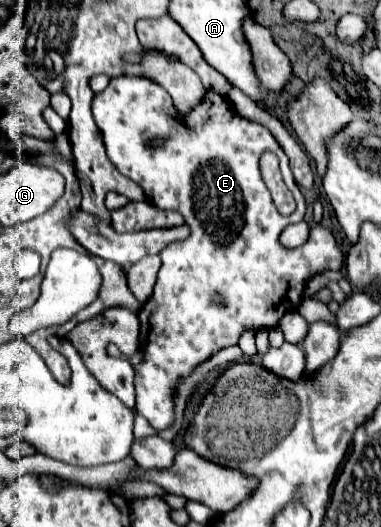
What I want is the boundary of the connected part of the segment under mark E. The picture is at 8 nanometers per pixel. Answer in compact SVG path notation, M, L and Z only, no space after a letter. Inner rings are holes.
M118 76L118 78L112 78L112 80L110 80L110 84L106 86L106 90L102 90L100 94L94 96L92 114L94 114L96 126L102 130L104 144L106 144L106 154L108 154L108 158L112 160L112 164L114 164L124 176L128 176L130 180L138 182L138 184L144 188L146 198L152 200L158 208L178 210L178 212L184 216L186 224L190 226L190 238L180 240L180 242L174 242L174 244L168 244L168 246L160 252L162 268L160 268L160 272L158 272L158 280L156 280L156 284L154 284L154 292L152 292L152 296L148 298L148 302L142 304L142 308L140 308L140 312L138 312L142 362L138 362L138 364L134 366L134 372L136 372L136 380L134 380L134 382L136 382L136 408L138 408L138 412L142 412L142 416L146 416L146 420L148 420L156 430L164 430L164 428L170 428L170 426L174 424L174 394L176 394L176 388L178 388L178 384L180 384L182 378L190 376L190 372L192 372L196 366L200 366L202 362L206 362L208 358L212 358L212 356L214 356L216 352L220 352L222 348L236 346L244 330L254 330L254 332L258 332L258 330L264 330L264 328L266 328L266 330L276 328L278 322L280 322L280 318L282 318L282 314L286 314L288 310L296 310L296 308L300 306L302 294L304 294L304 288L306 288L306 282L308 282L310 278L318 276L318 274L324 274L326 270L340 270L342 264L344 264L344 254L342 254L340 246L336 244L332 232L330 232L326 226L320 226L320 224L310 226L310 236L308 236L308 240L306 240L302 246L298 246L298 248L284 248L284 246L278 242L278 236L280 236L280 232L284 230L284 226L298 223L304 219L306 213L304 196L302 196L299 186L296 186L294 176L292 176L292 172L290 172L290 168L288 168L288 158L286 158L286 154L282 152L282 148L278 146L278 142L274 140L274 136L272 136L264 126L260 126L260 124L256 124L256 122L250 122L250 120L242 118L240 114L236 114L234 106L228 102L228 98L224 98L224 96L220 96L220 94L216 94L216 92L208 92L208 94L204 96L202 104L196 106L196 110L192 110L190 114L182 116L182 114L174 108L170 94L168 94L160 84L152 82L150 78ZM154 136L168 136L168 140L166 140L166 144L164 144L162 148L150 148L148 142L150 142ZM266 150L274 152L274 154L280 158L280 168L282 168L284 182L286 182L286 186L288 186L288 188L292 190L292 194L294 194L296 210L293 214L290 214L290 216L282 216L282 214L276 210L276 206L274 206L274 202L272 202L272 198L270 198L270 192L268 192L268 188L266 188L266 184L264 184L264 180L262 180L262 176L260 176L258 160L260 160L262 152L266 152Z

